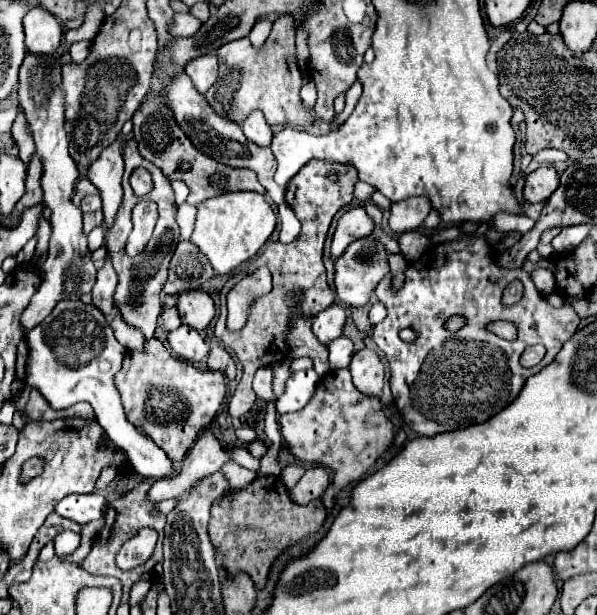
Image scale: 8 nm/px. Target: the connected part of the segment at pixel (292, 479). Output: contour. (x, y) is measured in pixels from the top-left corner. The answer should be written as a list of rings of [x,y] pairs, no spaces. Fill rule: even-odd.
[[[297,465],[297,467],[285,467],[283,473],[281,473],[281,479],[287,485],[287,489],[293,489],[295,483],[303,477],[303,473],[305,473],[305,469],[301,465]]]

